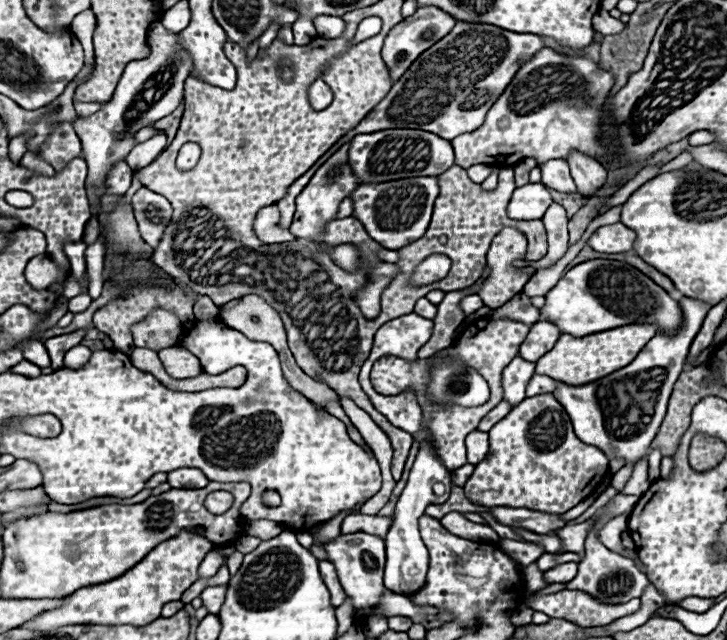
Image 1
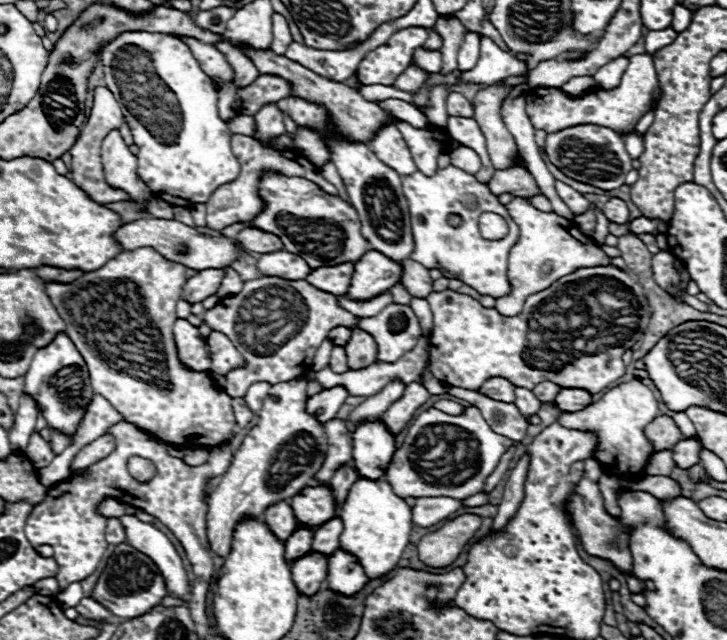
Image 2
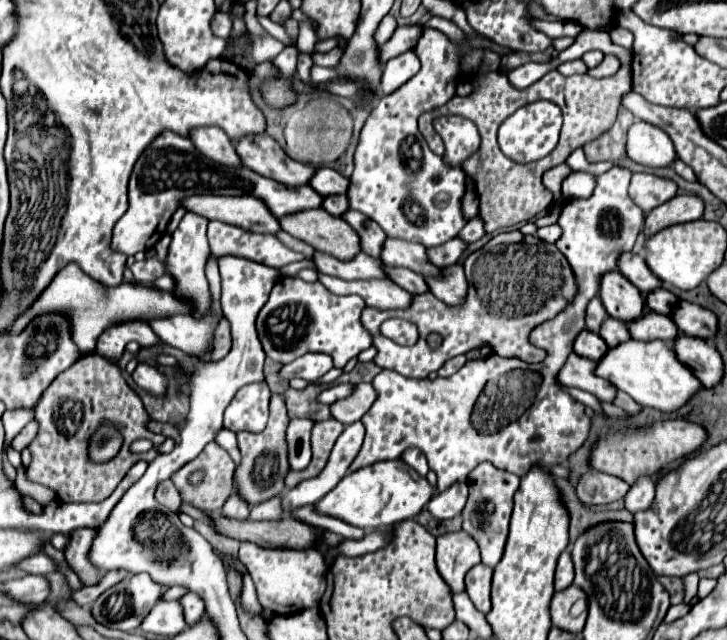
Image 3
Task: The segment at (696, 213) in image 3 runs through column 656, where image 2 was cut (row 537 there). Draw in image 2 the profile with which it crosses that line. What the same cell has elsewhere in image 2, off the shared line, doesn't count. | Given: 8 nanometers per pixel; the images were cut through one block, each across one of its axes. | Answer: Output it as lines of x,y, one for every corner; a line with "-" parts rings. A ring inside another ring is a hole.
298,376
298,380
274,384
270,388
262,412
258,412
256,428
252,428
244,438
226,474
210,492
206,536
214,554
228,556
234,526
244,516
260,516
268,506
280,500
290,500
302,488
310,486
314,482
314,474
322,468
328,440
324,424
306,412
306,386
306,376

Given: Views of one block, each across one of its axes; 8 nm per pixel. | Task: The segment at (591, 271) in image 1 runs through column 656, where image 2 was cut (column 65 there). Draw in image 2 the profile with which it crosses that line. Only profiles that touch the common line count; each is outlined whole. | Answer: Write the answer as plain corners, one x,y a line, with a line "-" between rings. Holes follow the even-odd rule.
138,248
124,250
106,266
80,276
72,284
46,284
46,294
58,308
58,314
66,324
66,334
74,340
74,346
86,360
94,392
110,400
126,422
168,444
184,448
218,446
234,438
238,424
232,410
232,396
216,386
208,372
194,372
178,358
172,324
176,320
176,302
182,296
184,284
186,266
162,258
154,248

